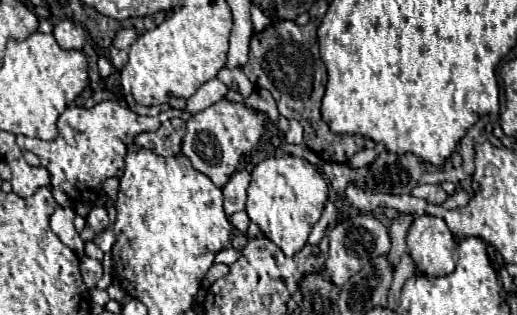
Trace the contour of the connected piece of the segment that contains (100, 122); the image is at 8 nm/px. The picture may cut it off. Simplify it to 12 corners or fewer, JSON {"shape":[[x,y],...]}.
{"shape":[[116,101],[71,105],[54,141],[17,135],[52,187],[94,203],[124,175],[136,135],[156,131]]}

